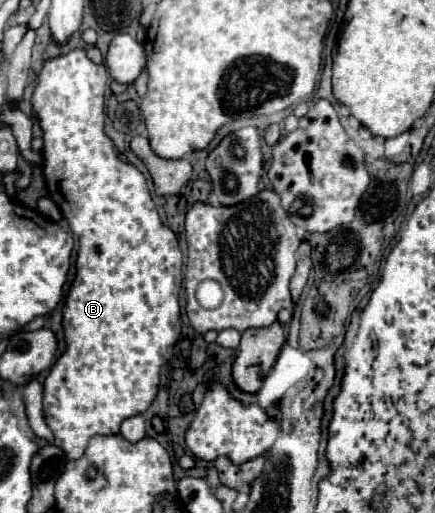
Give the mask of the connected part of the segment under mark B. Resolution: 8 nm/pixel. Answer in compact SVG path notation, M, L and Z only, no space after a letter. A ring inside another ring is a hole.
M72 50L70 54L62 56L62 58L54 58L44 62L44 68L38 76L38 84L34 88L34 96L32 96L32 108L34 114L38 114L40 118L40 126L44 130L44 148L42 148L42 156L44 156L44 176L46 176L46 186L48 186L48 194L50 198L60 206L64 218L70 224L70 230L78 236L78 256L76 256L76 280L72 284L72 292L68 292L66 298L66 306L64 306L64 336L68 342L66 352L56 360L56 364L52 366L46 382L44 382L44 418L48 428L54 432L54 444L58 444L68 458L76 460L84 454L86 444L92 436L96 434L118 434L120 424L124 418L142 414L152 400L156 398L158 392L158 376L162 366L169 362L174 352L174 344L181 336L181 317L180 304L178 304L178 296L182 289L182 254L180 254L179 243L174 232L170 228L166 228L160 222L160 216L154 208L154 202L150 198L148 192L148 184L146 178L130 164L122 162L116 152L114 152L114 144L112 140L104 134L104 94L106 88L110 84L110 74L106 70L106 66L102 64L94 64L86 58L84 50Z

